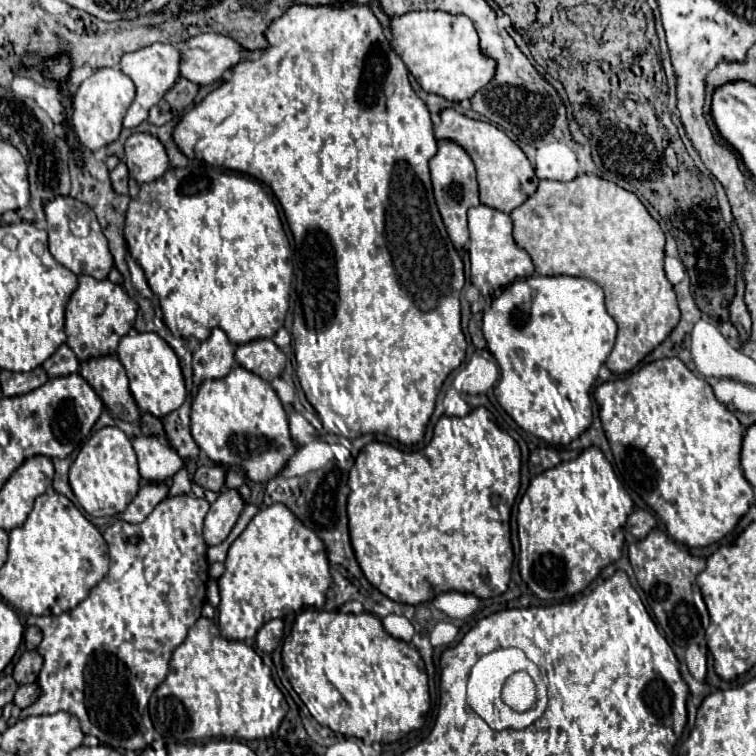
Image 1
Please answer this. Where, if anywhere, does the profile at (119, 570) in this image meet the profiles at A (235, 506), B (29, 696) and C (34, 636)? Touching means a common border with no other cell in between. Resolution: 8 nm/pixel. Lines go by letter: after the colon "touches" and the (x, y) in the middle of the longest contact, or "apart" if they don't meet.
A: touches (203, 526)
B: touches (36, 699)
C: touches (41, 633)

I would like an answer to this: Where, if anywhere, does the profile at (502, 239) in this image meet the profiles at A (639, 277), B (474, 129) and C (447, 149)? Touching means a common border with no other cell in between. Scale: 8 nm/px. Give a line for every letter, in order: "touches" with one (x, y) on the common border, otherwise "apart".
A: touches (518, 244)
B: touches (495, 208)
C: touches (467, 223)

